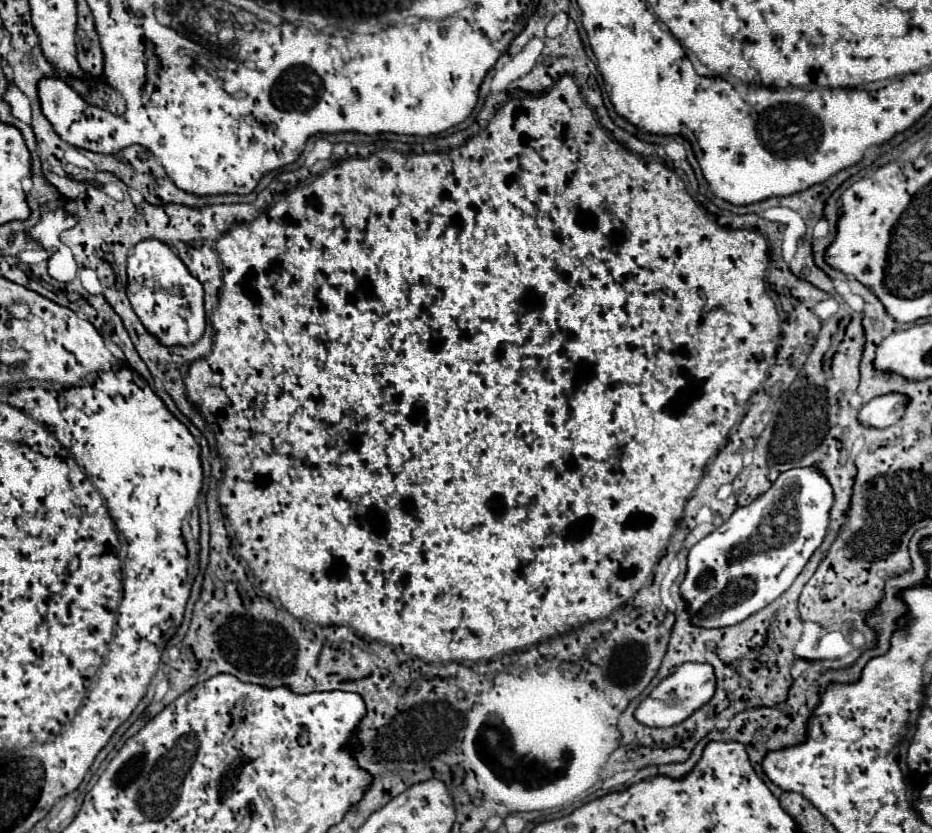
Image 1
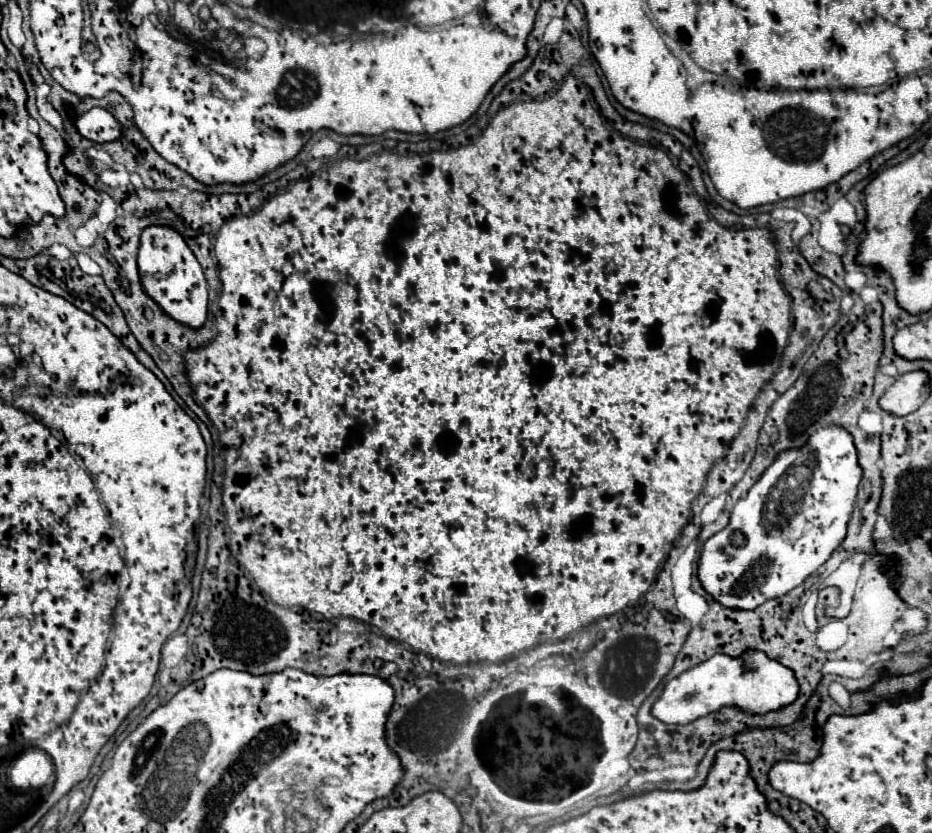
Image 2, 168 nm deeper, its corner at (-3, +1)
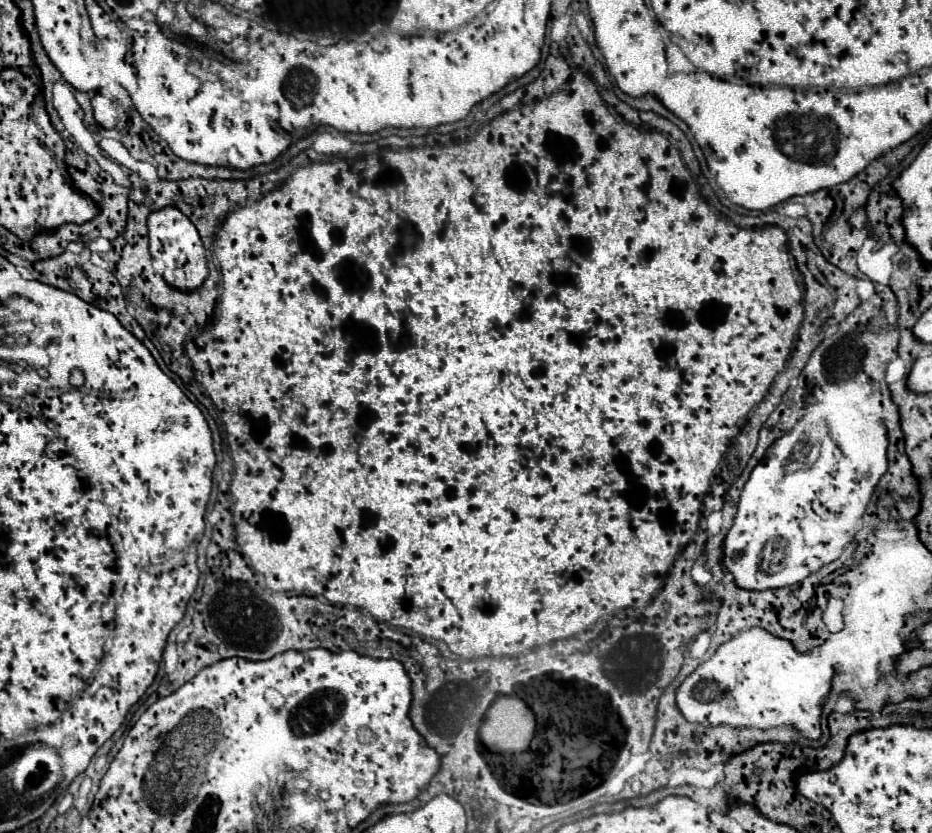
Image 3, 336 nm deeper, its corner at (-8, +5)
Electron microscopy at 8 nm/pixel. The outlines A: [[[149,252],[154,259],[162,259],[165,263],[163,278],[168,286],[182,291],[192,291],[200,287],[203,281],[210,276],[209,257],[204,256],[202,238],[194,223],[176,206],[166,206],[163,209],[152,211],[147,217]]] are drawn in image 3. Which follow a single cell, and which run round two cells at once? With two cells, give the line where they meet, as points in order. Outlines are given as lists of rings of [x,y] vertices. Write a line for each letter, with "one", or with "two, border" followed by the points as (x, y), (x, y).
A: one

